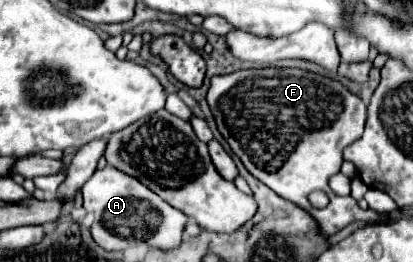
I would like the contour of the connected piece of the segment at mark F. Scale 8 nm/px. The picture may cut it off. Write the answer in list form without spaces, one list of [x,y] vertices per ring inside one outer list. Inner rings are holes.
[[[246,69],[212,77],[206,101],[218,131],[244,167],[262,183],[264,167],[280,167],[270,171],[268,187],[312,215],[322,237],[330,237],[354,221],[374,225],[388,219],[388,215],[372,209],[360,209],[356,199],[334,195],[328,187],[328,179],[340,171],[344,161],[342,151],[362,137],[366,123],[362,99],[346,91],[338,81],[300,69]],[[312,191],[324,191],[330,203],[324,209],[312,209],[306,199]]]

